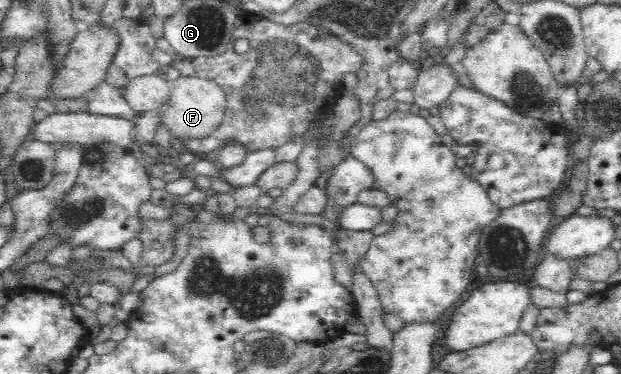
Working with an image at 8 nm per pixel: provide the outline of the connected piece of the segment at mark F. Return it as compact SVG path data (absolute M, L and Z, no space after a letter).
M180 76L170 83L170 91L169 106L160 113L160 117L172 139L176 138L182 144L190 139L202 139L220 126L227 107L220 86L196 76Z

